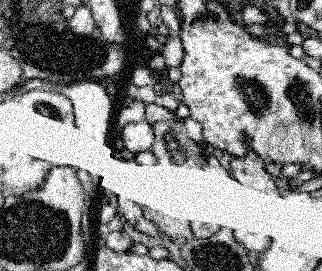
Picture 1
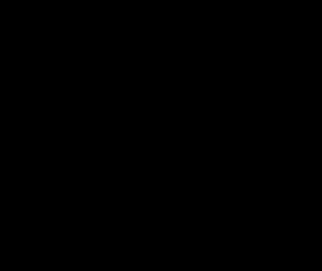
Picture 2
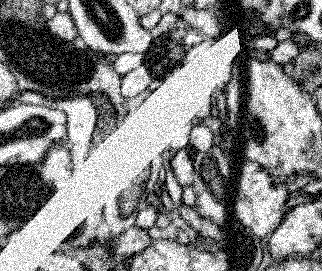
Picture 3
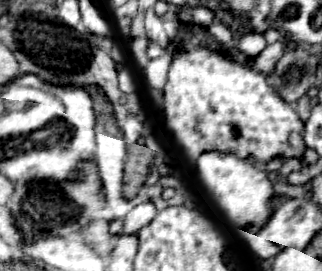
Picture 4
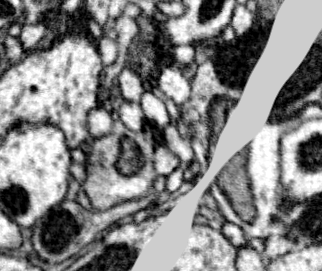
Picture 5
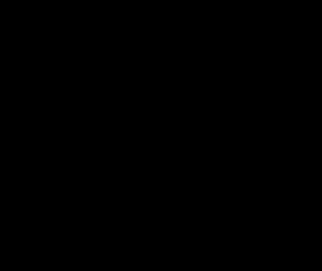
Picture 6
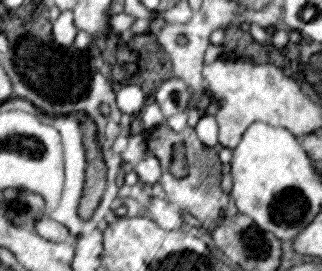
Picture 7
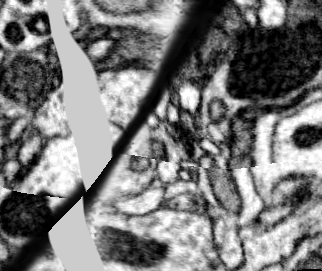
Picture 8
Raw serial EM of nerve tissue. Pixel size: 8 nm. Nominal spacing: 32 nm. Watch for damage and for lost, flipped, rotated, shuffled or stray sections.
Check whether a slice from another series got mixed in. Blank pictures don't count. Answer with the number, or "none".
none

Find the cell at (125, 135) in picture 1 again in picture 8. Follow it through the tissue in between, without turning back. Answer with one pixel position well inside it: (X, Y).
(167, 170)

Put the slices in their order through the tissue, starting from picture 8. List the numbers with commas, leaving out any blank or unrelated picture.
8, 7, 5, 4, 3, 1

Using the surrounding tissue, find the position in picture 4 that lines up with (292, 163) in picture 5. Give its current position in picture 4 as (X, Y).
(84, 144)

